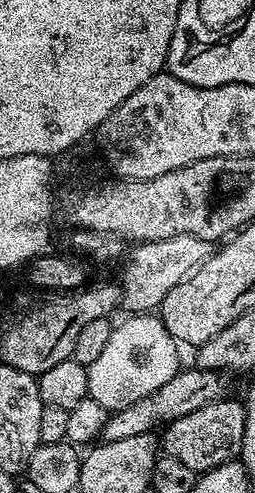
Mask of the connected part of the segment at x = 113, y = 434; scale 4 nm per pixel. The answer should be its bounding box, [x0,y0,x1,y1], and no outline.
[100,366,235,443]

